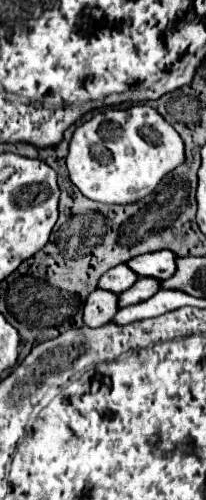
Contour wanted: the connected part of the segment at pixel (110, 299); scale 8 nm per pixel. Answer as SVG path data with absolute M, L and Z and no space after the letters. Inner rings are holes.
M102 289L92 291L84 303L84 317L82 317L84 323L92 329L106 325L118 311L116 301L118 301L118 295L114 293L108 293Z

